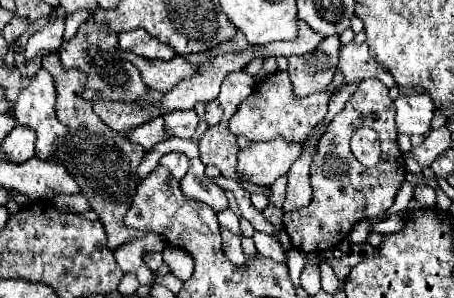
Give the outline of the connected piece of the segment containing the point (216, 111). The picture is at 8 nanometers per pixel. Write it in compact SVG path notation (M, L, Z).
M209 101L205 105L205 121L207 121L207 125L217 125L221 121L221 115L223 115L223 109L221 109L219 101Z

